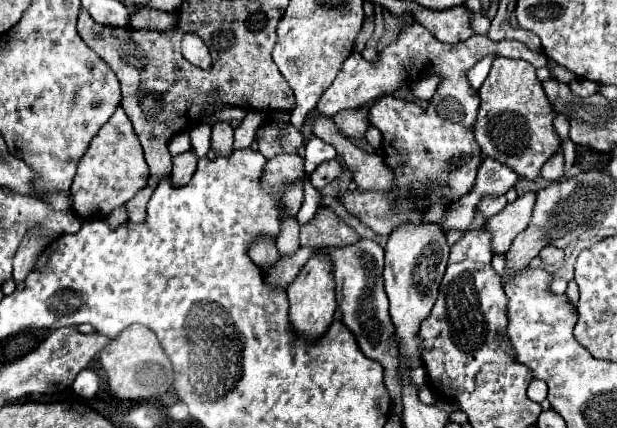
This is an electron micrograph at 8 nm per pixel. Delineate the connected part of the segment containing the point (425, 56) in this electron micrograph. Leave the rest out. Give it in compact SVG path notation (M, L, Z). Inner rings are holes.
M411 19L403 25L399 37L391 45L387 45L377 55L375 61L367 61L359 55L359 51L353 51L353 55L345 61L333 85L321 95L317 109L327 117L333 117L343 109L365 107L377 99L369 107L367 117L369 123L377 127L383 135L383 153L385 153L383 161L389 167L399 169L395 171L395 185L387 193L361 191L361 189L339 193L339 201L343 201L345 207L351 213L355 213L365 225L369 225L375 233L389 235L397 225L405 221L421 223L423 221L421 209L437 203L439 199L455 201L447 217L441 221L441 227L445 231L447 229L465 231L469 229L469 223L475 215L475 205L483 195L507 193L507 189L511 189L519 181L519 175L511 171L507 165L497 163L495 159L489 157L483 161L481 149L473 139L471 127L477 117L479 95L473 87L469 87L467 71L487 55L525 59L535 69L545 67L547 63L543 51L531 51L523 43L507 39L493 43L487 35L471 35L467 41L447 45L435 39L421 23ZM427 77L439 77L439 87L435 95L429 99L425 111L413 101L403 101L389 95L401 87L413 87L415 83ZM475 177L477 183L473 187ZM465 191L469 193L465 195Z

